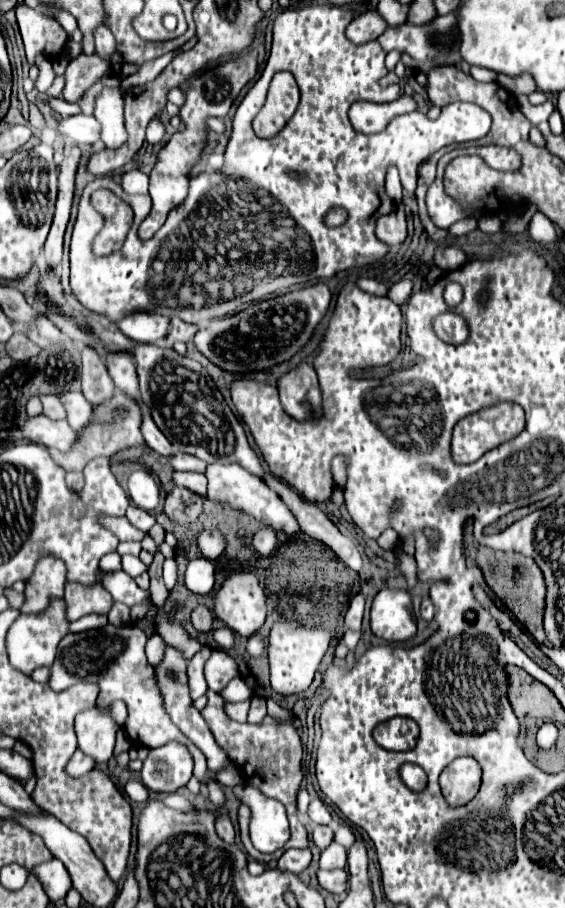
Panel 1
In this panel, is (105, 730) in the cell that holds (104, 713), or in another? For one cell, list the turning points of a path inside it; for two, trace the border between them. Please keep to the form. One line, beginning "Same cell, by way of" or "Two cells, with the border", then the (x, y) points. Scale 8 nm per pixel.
Same cell, by way of (104, 722)

